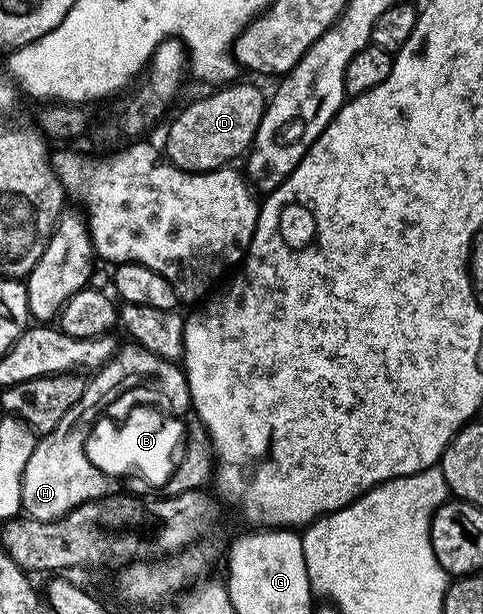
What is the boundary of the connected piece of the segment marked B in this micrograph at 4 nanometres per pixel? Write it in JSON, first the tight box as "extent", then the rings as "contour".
{"extent":[85,403,185,488],"contour":[[[142,403],[119,424],[109,416],[98,417],[86,437],[85,447],[89,461],[104,475],[116,477],[137,470],[151,486],[164,488],[178,462],[184,435],[185,422],[182,418],[165,415],[148,403]]]}

